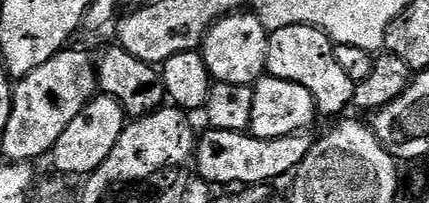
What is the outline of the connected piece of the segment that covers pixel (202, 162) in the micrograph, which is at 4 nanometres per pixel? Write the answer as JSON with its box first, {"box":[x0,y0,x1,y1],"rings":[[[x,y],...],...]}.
{"box":[195,130,314,185],"rings":[[[205,130],[196,145],[195,170],[208,183],[240,183],[236,185],[268,185],[271,179],[291,176],[310,153],[314,142],[308,133],[287,135],[281,139],[259,139],[243,131]]]}

